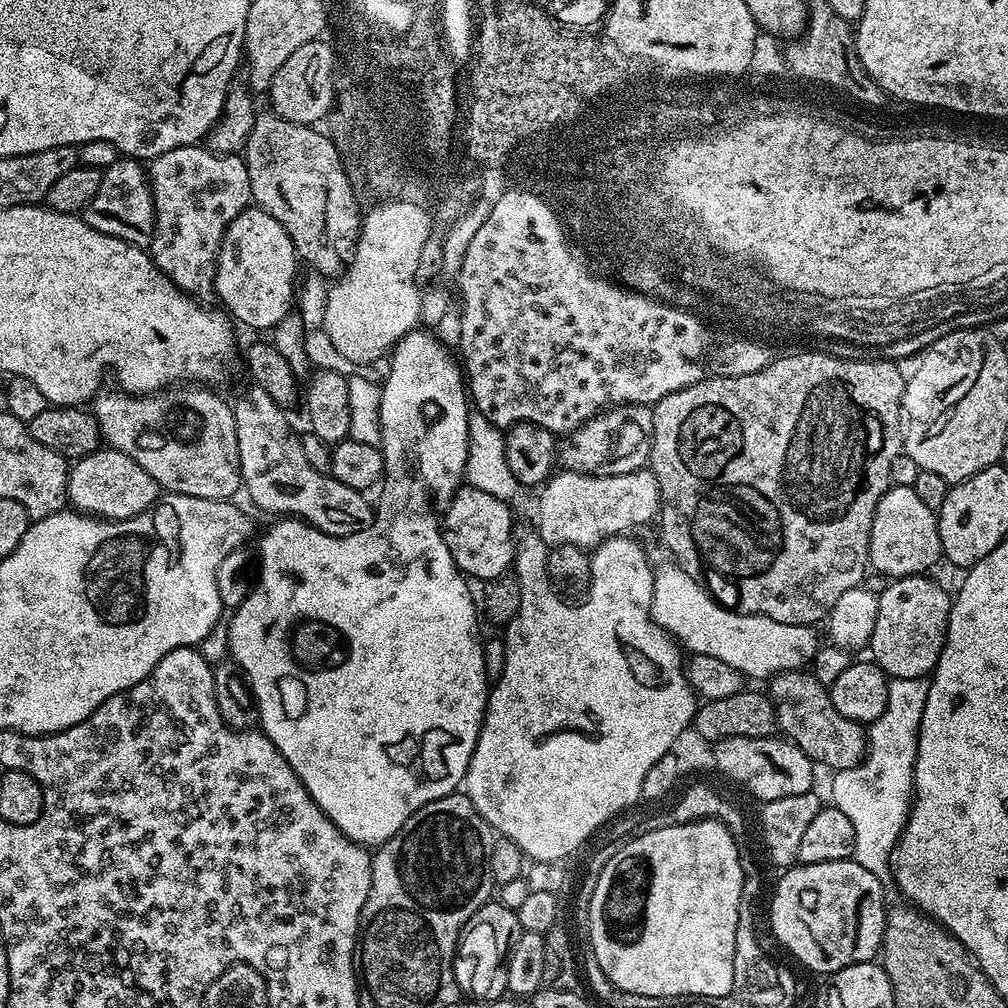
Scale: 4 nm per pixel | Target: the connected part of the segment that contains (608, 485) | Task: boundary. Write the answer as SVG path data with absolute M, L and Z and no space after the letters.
M560 470L548 477L539 492L534 527L548 546L595 550L611 536L631 533L631 528L640 528L651 520L653 523L660 510L658 482L651 470L621 476L587 476L585 472Z

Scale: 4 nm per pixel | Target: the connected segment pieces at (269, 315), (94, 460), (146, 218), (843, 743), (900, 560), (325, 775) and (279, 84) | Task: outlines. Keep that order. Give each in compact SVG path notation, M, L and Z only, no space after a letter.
M250 206L226 230L220 247L220 259L216 265L216 290L215 295L225 304L223 307L230 313L233 321L245 324L248 328L275 328L282 318L286 318L293 311L294 288L292 283L297 283L296 264L298 257L294 246L291 244L290 235L282 228L278 221L270 216L266 210L257 206Z
M107 446L75 461L68 473L68 504L81 514L101 520L125 520L149 511L157 503L156 492L156 480L134 458Z
M121 158L102 171L98 194L84 207L82 218L94 230L132 244L135 248L151 249L154 234L154 198L145 165L135 158Z
M811 671L777 672L771 677L768 686L766 695L776 712L777 729L798 745L812 759L813 765L821 769L828 768L832 772L841 772L863 762L864 753L868 751L865 725L850 718L842 718L842 714L834 710L831 691Z
M890 486L878 502L874 510L874 522L870 526L870 546L868 547L868 562L871 571L881 572L884 578L899 578L902 576L922 576L931 573L932 567L942 560L942 542L940 541L940 521L937 513L930 510L918 499L918 494L906 486Z
M413 330L400 337L390 353L392 361L388 364L388 377L382 381L379 449L384 453L384 479L378 488L380 501L375 501L371 526L358 534L328 536L302 519L277 519L280 521L260 540L256 582L250 594L233 611L229 624L228 650L251 689L254 704L259 711L259 727L265 736L272 739L282 758L286 758L294 774L298 774L302 786L306 786L310 798L318 802L320 809L332 819L334 826L338 826L340 833L354 843L365 846L386 843L394 838L394 834L398 834L398 830L402 830L402 822L426 806L426 802L453 795L461 787L468 773L474 746L478 742L490 691L490 677L484 672L482 636L476 633L478 604L472 601L469 581L456 567L442 531L442 506L447 506L456 497L467 470L470 396L457 357L448 353L447 346L432 333L435 331L420 331Z
M317 38L298 46L298 50L294 50L294 54L282 62L278 74L274 74L274 82L270 82L266 99L272 103L271 111L286 122L316 126L332 111L338 63L333 45L329 41L328 44L324 38Z

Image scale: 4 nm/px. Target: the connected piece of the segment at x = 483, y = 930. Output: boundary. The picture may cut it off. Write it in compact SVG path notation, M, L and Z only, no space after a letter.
M498 902L484 904L468 919L468 926L456 945L456 961L452 963L456 984L465 997L473 996L476 1000L491 1002L501 999L508 992L508 955L514 942L518 942L521 931L516 913Z

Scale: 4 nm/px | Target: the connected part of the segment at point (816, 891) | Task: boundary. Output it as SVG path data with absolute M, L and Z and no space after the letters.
M854 859L839 860L838 862L822 862L821 864L801 864L787 869L784 876L776 884L776 893L772 896L772 932L778 939L784 943L784 948L800 964L805 964L812 972L825 972L831 974L840 972L846 966L851 964L866 964L877 959L884 943L884 918L886 915L886 903L884 904L884 887L885 885L870 870L858 866Z

